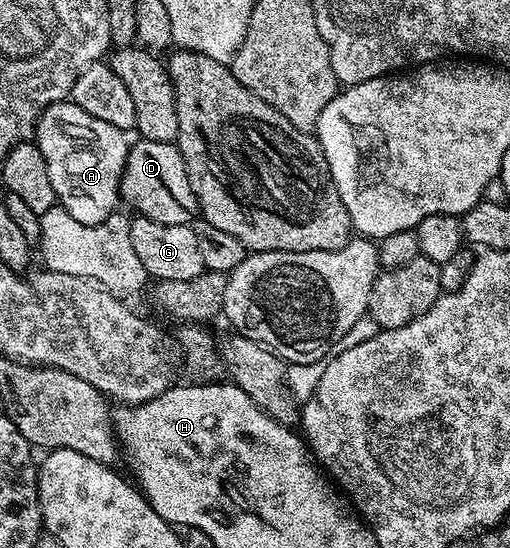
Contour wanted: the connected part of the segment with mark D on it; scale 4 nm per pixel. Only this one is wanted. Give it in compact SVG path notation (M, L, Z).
M138 138L130 146L125 168L121 174L120 202L134 207L137 215L147 217L159 225L184 227L198 218L197 198L191 193L187 181L187 167L179 153L176 142L164 143Z

